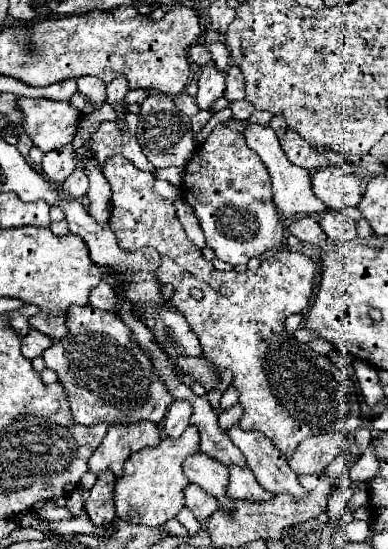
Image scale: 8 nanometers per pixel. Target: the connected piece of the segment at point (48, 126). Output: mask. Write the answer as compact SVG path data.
M18 97L16 103L22 113L22 129L44 153L60 149L74 139L80 111L68 101Z

